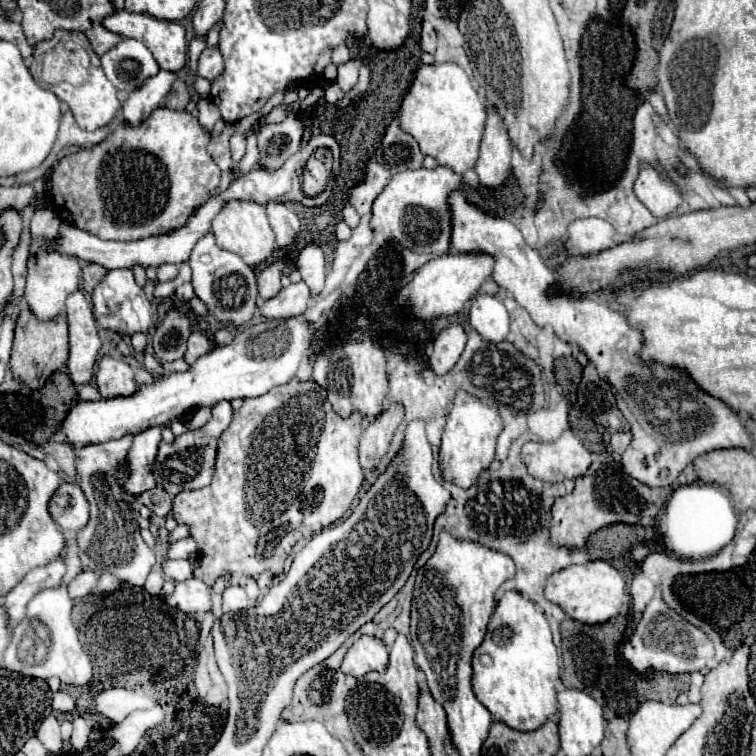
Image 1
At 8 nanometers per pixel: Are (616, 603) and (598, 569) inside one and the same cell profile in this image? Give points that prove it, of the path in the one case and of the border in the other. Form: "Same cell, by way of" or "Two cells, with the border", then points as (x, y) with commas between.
Same cell, by way of (602, 588)

